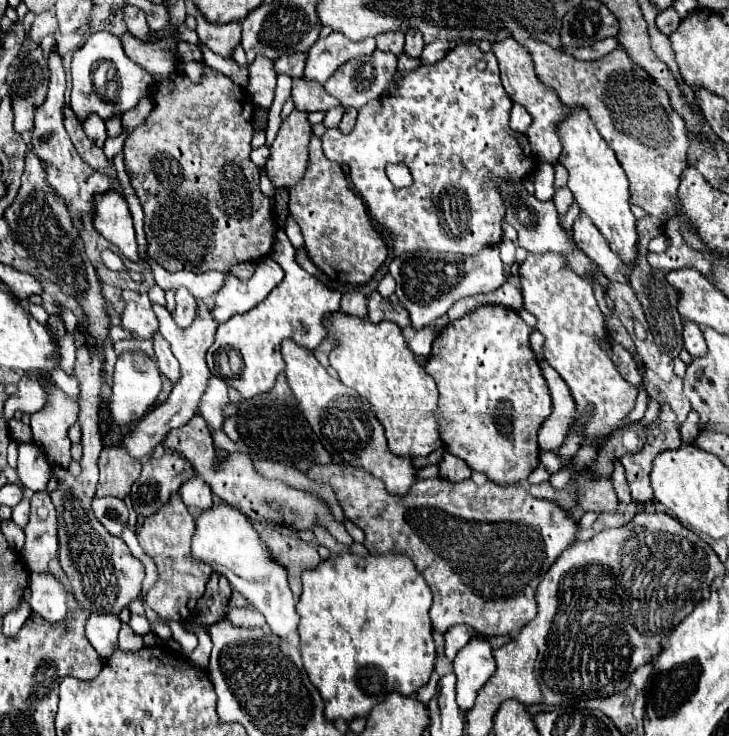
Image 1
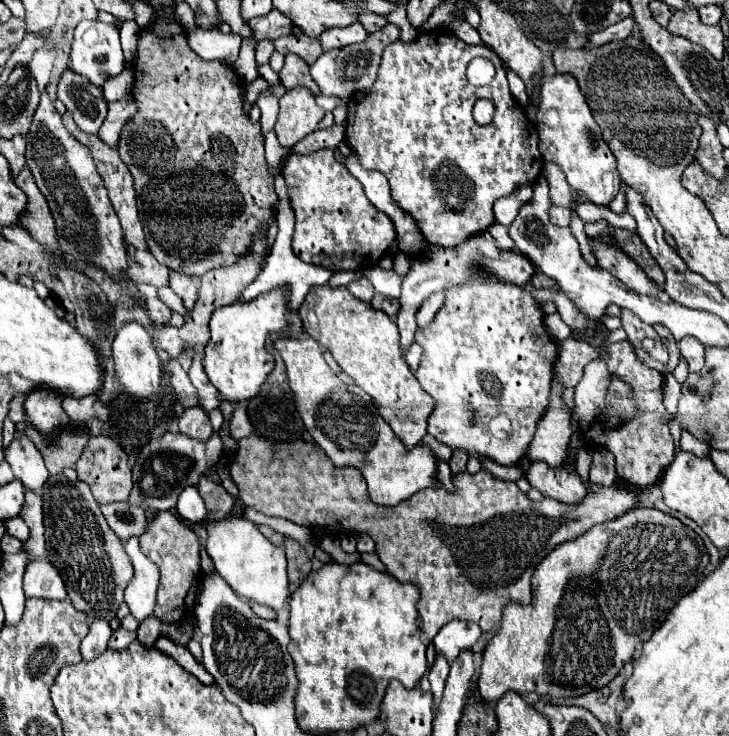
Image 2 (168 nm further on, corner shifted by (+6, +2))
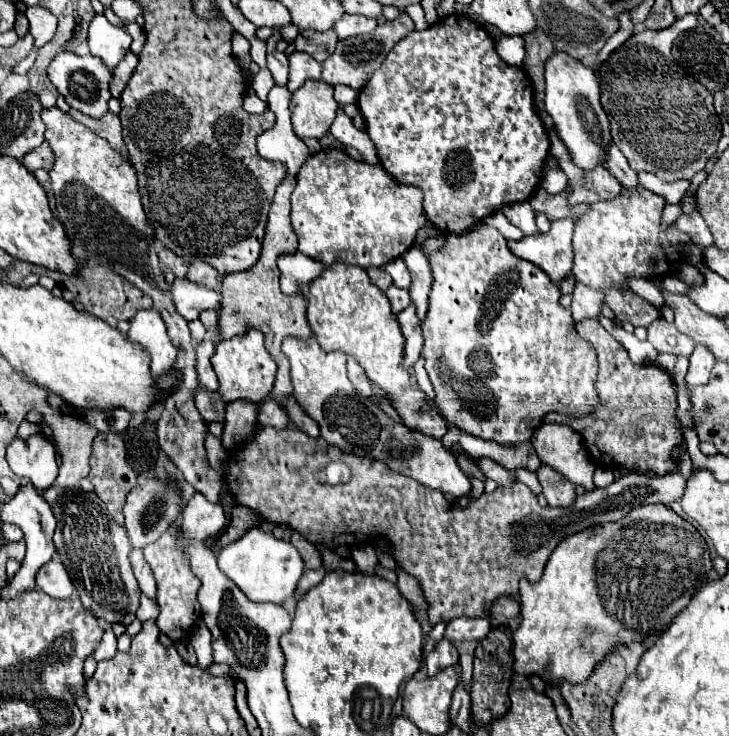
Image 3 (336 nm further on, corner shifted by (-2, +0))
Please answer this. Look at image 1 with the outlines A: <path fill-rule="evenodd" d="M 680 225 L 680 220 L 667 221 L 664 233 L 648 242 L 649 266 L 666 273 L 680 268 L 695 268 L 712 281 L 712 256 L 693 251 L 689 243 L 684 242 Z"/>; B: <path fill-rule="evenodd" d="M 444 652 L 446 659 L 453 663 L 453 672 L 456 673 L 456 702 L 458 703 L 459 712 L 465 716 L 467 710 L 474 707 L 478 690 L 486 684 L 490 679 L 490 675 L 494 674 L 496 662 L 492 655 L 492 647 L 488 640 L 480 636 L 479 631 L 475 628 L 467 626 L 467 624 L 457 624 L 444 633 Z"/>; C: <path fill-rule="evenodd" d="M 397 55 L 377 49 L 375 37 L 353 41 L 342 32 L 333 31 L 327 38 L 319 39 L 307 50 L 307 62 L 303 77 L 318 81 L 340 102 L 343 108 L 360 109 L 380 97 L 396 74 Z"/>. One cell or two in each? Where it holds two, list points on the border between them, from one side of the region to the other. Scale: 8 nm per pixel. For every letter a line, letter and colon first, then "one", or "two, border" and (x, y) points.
A: two, border (664, 232), (668, 241), (666, 249), (661, 253), (649, 253)
B: two, border (478, 637), (472, 638), (463, 646), (457, 652), (452, 662)
C: two, border (376, 50), (369, 54), (354, 56), (345, 61), (322, 84)

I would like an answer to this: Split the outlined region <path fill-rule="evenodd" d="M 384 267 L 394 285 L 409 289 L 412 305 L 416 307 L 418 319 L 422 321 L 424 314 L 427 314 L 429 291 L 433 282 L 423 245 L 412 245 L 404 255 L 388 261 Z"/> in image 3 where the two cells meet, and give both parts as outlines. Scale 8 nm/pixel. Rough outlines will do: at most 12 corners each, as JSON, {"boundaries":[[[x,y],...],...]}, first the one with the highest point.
{"boundaries":[[[423,245],[402,258],[411,275],[409,295],[419,320],[428,310],[433,276]],[[402,255],[384,267],[394,285],[410,289],[411,275]]]}

